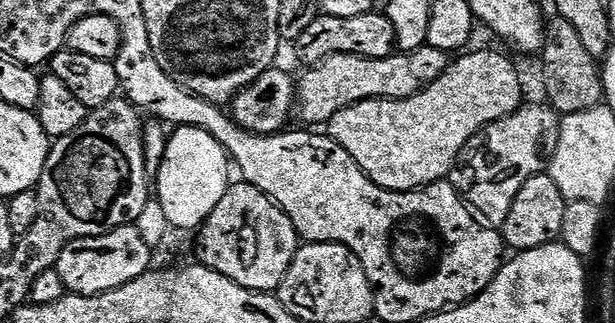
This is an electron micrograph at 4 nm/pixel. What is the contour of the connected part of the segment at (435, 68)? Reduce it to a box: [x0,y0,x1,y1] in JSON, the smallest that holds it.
[298,45,450,127]

